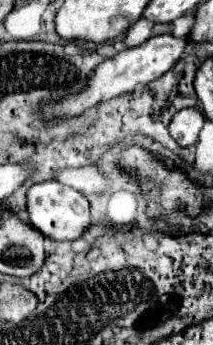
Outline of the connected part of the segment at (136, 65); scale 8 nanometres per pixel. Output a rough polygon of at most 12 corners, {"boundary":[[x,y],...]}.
{"boundary":[[189,34],[149,38],[95,68],[87,90],[47,104],[49,116],[131,92],[169,72]]}

